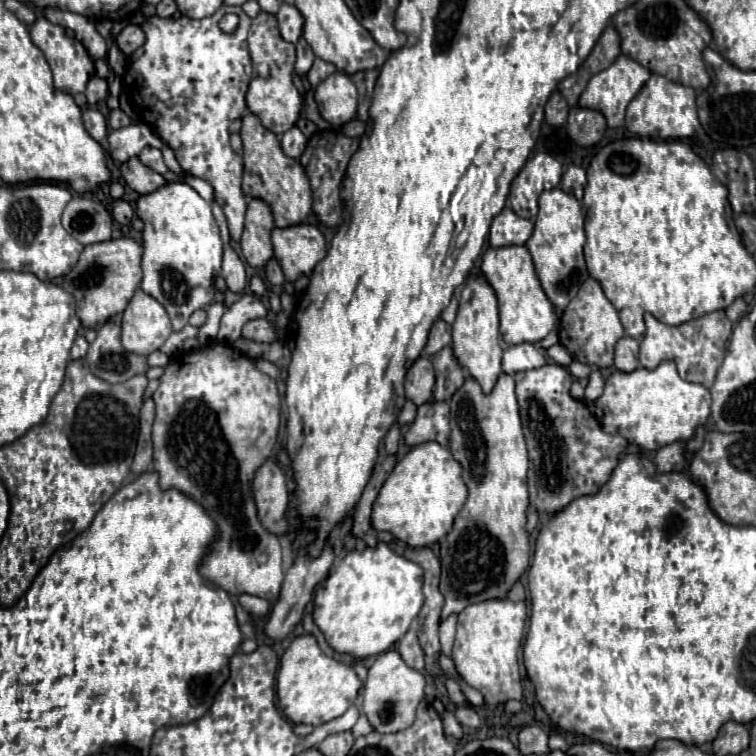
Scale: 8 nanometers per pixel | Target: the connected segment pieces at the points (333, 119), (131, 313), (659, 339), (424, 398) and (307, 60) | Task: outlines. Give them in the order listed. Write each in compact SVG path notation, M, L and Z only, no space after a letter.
M333 73L317 85L315 101L319 113L331 125L345 125L357 113L357 89L345 73Z
M137 289L121 321L121 343L129 353L149 355L157 351L173 333L163 305L151 295Z
M713 311L699 319L677 325L677 327L669 327L665 323L657 321L653 315L645 313L645 325L647 325L647 333L641 341L641 351L639 351L641 367L655 369L661 361L669 359L677 365L677 371L683 379L701 383L705 387L713 385L717 369L721 367L721 363L725 359L727 341L733 331L733 323L725 317L725 311Z
M421 355L407 371L407 379L405 379L407 399L411 399L417 407L429 403L433 397L433 383L435 383L433 365L427 359L427 355Z
M301 37L299 41L297 41L297 61L295 61L295 71L297 71L297 75L307 75L307 71L311 69L311 65L313 65L313 59L315 59L315 55L313 55L313 51L311 51L311 47L309 47L309 43Z

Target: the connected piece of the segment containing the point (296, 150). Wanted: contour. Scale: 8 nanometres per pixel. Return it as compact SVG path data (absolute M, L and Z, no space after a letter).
M293 127L289 129L283 137L281 137L281 147L283 147L283 153L291 159L299 159L303 153L305 153L305 147L307 147L307 139L305 135Z

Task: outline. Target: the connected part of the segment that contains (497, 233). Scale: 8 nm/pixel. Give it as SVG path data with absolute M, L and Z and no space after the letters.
M505 207L491 223L489 243L491 247L525 245L533 233L533 223L529 219L517 217L511 207Z

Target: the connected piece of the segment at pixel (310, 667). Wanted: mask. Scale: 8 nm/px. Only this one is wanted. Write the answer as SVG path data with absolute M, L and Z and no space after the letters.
M313 635L295 637L281 657L277 699L285 717L293 723L307 723L317 727L335 717L341 717L351 705L357 703L361 687L363 681L357 677L355 669L325 655Z

